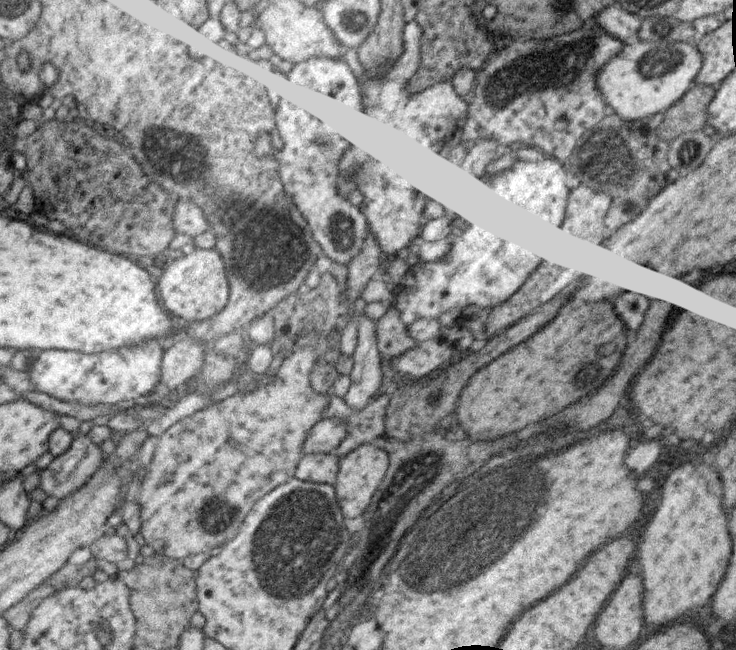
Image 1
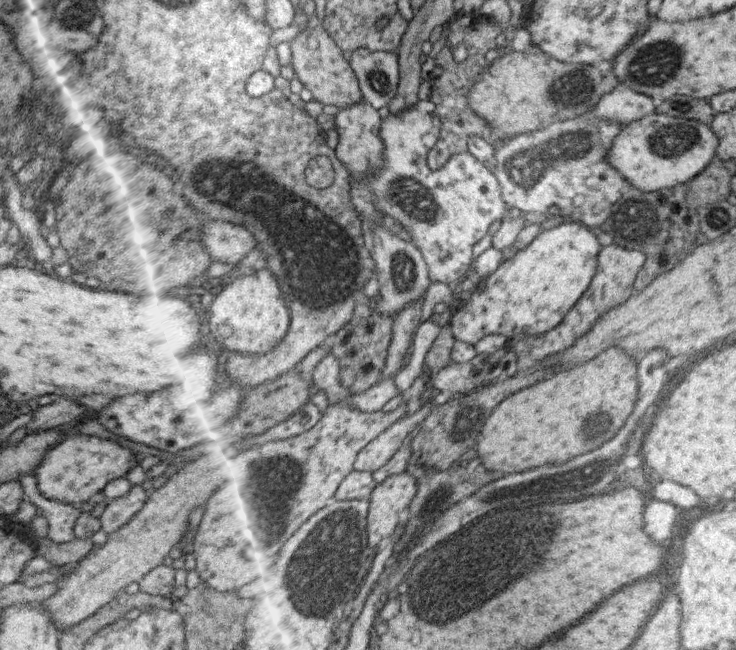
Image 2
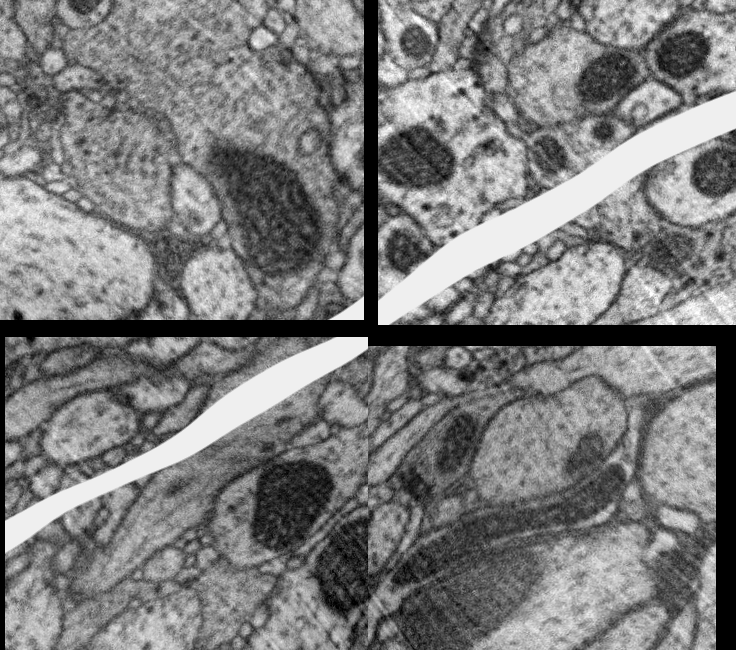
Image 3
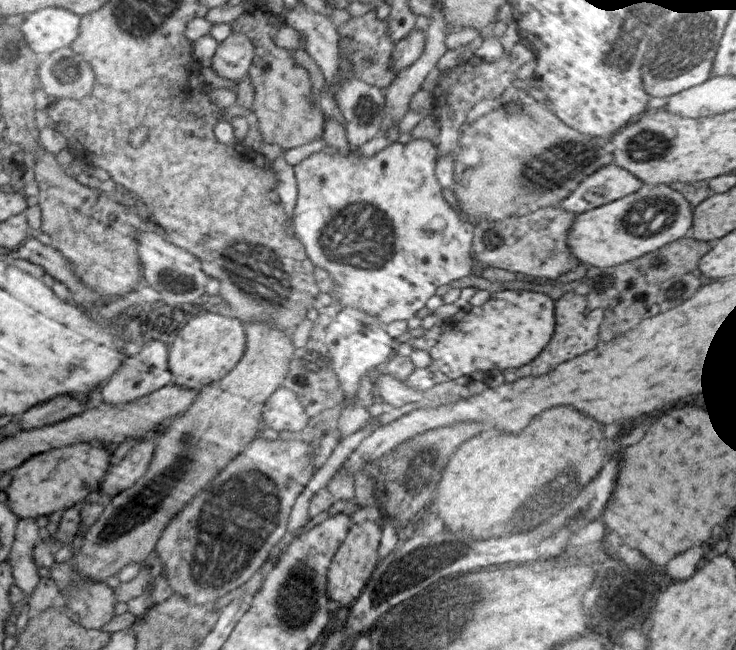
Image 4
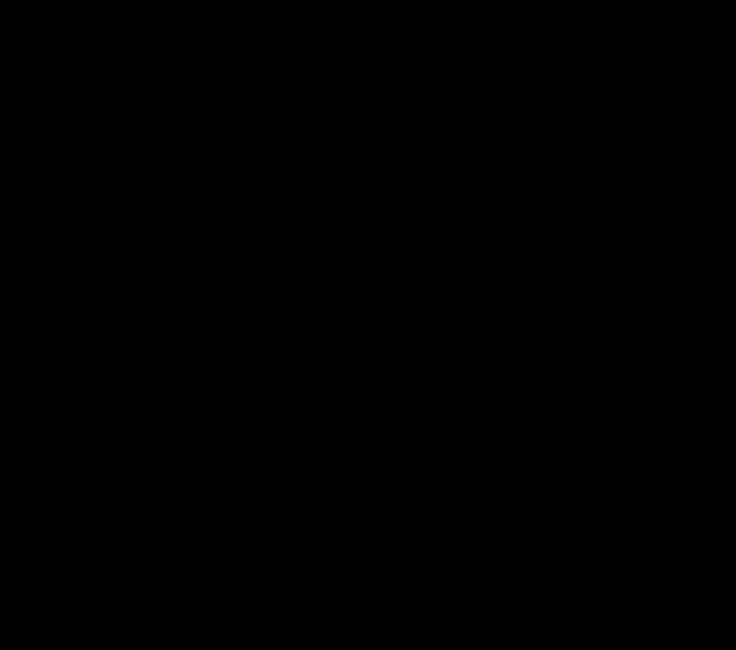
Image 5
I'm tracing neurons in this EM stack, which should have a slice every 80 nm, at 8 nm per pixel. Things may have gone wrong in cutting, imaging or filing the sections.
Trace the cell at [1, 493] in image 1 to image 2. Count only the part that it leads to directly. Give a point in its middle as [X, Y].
[59, 519]

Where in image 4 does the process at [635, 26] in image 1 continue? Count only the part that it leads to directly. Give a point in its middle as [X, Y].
[613, 183]

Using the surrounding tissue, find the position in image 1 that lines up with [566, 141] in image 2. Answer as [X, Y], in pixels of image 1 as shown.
[547, 62]

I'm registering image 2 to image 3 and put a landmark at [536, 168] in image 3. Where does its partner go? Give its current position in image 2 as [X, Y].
[510, 191]

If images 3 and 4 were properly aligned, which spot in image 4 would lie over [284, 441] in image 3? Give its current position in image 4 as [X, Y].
[224, 444]

